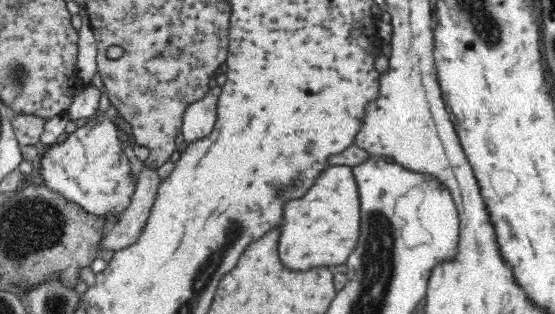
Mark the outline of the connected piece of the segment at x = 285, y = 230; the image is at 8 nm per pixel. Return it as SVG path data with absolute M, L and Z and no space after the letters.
M329 166L314 180L314 186L308 188L308 192L298 198L286 202L283 208L282 226L278 224L278 254L282 264L288 270L302 270L306 272L310 268L332 266L332 270L338 264L346 264L350 252L356 248L360 234L360 199L356 179L354 178L351 167Z

